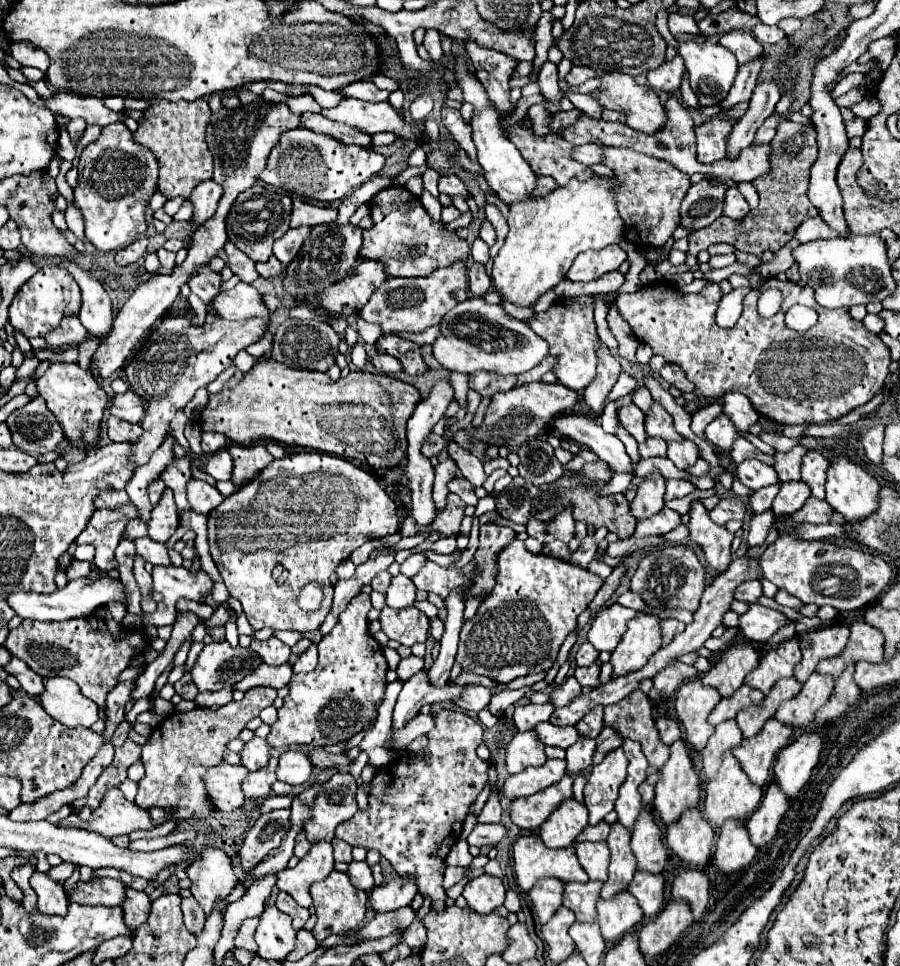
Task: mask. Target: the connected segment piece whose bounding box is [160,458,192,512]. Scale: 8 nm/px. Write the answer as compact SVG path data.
M174 458L168 468L160 474L160 478L164 480L164 484L168 488L174 490L174 498L176 498L176 504L178 504L178 510L188 510L190 504L186 500L186 484L188 480L192 478L190 474L190 462L188 458Z

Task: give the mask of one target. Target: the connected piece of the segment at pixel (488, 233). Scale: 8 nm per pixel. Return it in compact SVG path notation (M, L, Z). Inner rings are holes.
M482 218L482 224L480 224L480 238L482 238L488 246L492 246L492 244L494 244L494 240L496 240L494 226L492 226L486 218Z

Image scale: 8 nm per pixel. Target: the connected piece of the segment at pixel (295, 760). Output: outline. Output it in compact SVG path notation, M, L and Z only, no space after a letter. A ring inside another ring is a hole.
M284 752L278 760L276 776L290 786L306 784L312 776L312 762L302 752Z

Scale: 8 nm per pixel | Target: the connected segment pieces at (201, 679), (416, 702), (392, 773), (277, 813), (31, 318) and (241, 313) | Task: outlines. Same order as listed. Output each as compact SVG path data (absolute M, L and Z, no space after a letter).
M210 642L200 652L190 674L198 692L216 692L240 682L250 674L252 666L256 668L258 664L262 664L262 658L256 652L252 654L250 648L232 648L228 642Z
M420 670L414 676L410 676L404 682L404 688L398 696L394 716L392 716L392 728L404 728L416 714L420 714L420 708L424 704L454 700L456 692L460 692L460 686L444 684L434 686L430 684L428 670Z
M440 710L432 718L436 728L426 734L426 756L406 754L378 768L370 782L368 808L342 822L334 836L350 846L378 850L398 874L416 872L418 892L430 896L432 908L442 912L448 898L442 888L444 860L462 832L472 800L486 784L486 760L476 754L476 746L482 742L482 726L472 716Z
M290 808L272 810L270 814L262 814L256 820L256 824L248 830L244 844L240 848L242 870L248 874L256 866L256 862L260 862L270 850L278 848L288 828L292 828Z
M44 266L34 274L14 296L10 304L10 322L16 330L22 330L26 338L44 336L52 328L60 326L64 316L76 314L80 310L80 288L72 276L60 266Z
M238 282L232 290L220 292L208 304L208 310L212 310L218 318L224 320L250 320L250 318L270 320L270 312L264 308L258 290L244 282Z

